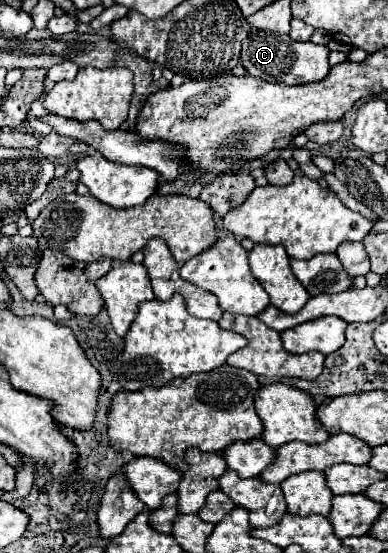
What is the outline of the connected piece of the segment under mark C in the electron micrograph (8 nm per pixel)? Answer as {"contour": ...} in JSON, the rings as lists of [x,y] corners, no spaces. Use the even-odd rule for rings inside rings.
{"contour":[[[250,30],[248,38],[242,42],[240,64],[248,70],[248,74],[266,80],[266,82],[282,82],[282,84],[308,84],[322,80],[328,70],[328,48],[314,42],[298,42],[288,34],[274,34],[268,30]]]}

